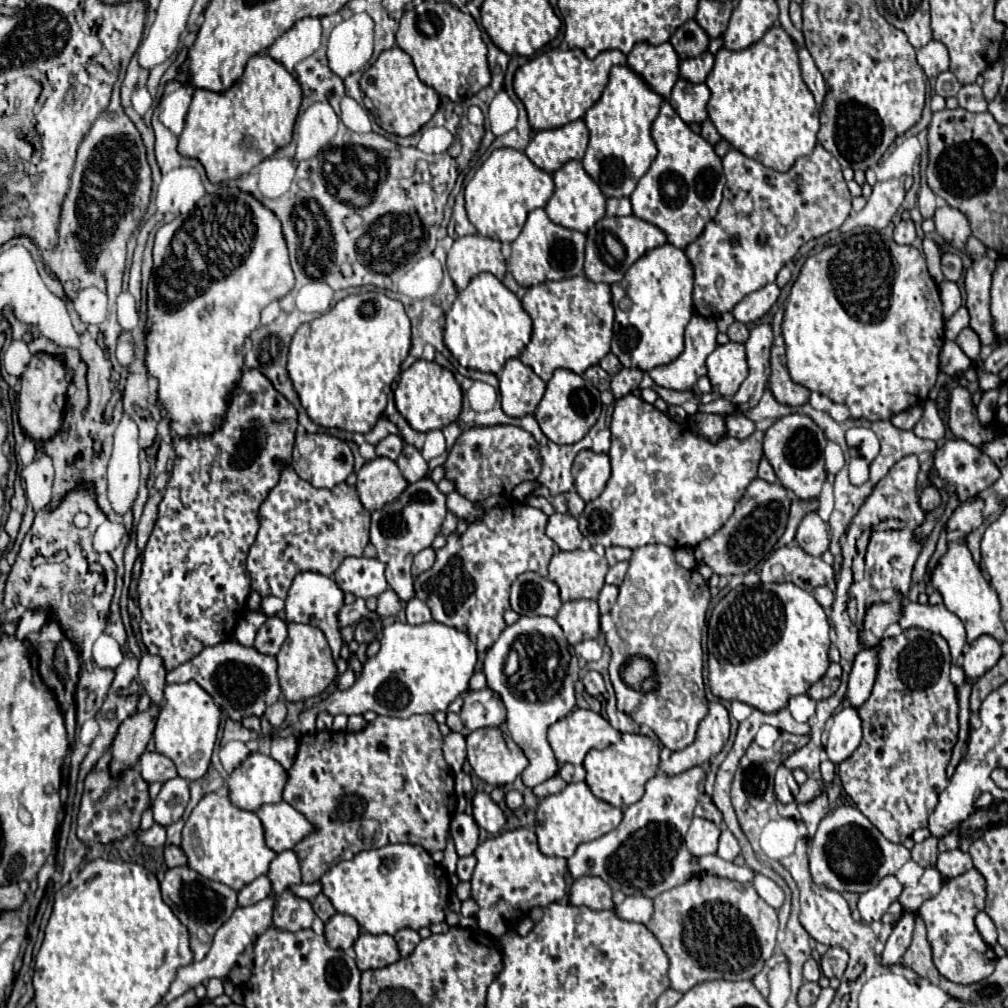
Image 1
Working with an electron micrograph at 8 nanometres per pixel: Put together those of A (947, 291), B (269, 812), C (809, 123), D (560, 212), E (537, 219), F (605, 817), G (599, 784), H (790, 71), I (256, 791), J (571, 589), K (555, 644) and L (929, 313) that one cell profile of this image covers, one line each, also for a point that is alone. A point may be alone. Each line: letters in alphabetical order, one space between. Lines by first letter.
A
B
C H
D
E
F
G
I
J
K
L

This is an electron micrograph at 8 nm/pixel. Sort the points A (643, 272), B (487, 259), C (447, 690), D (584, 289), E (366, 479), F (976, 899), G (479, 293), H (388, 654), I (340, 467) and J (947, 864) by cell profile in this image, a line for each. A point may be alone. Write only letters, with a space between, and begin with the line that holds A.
A
B
C H
D
E
F
G
I
J

